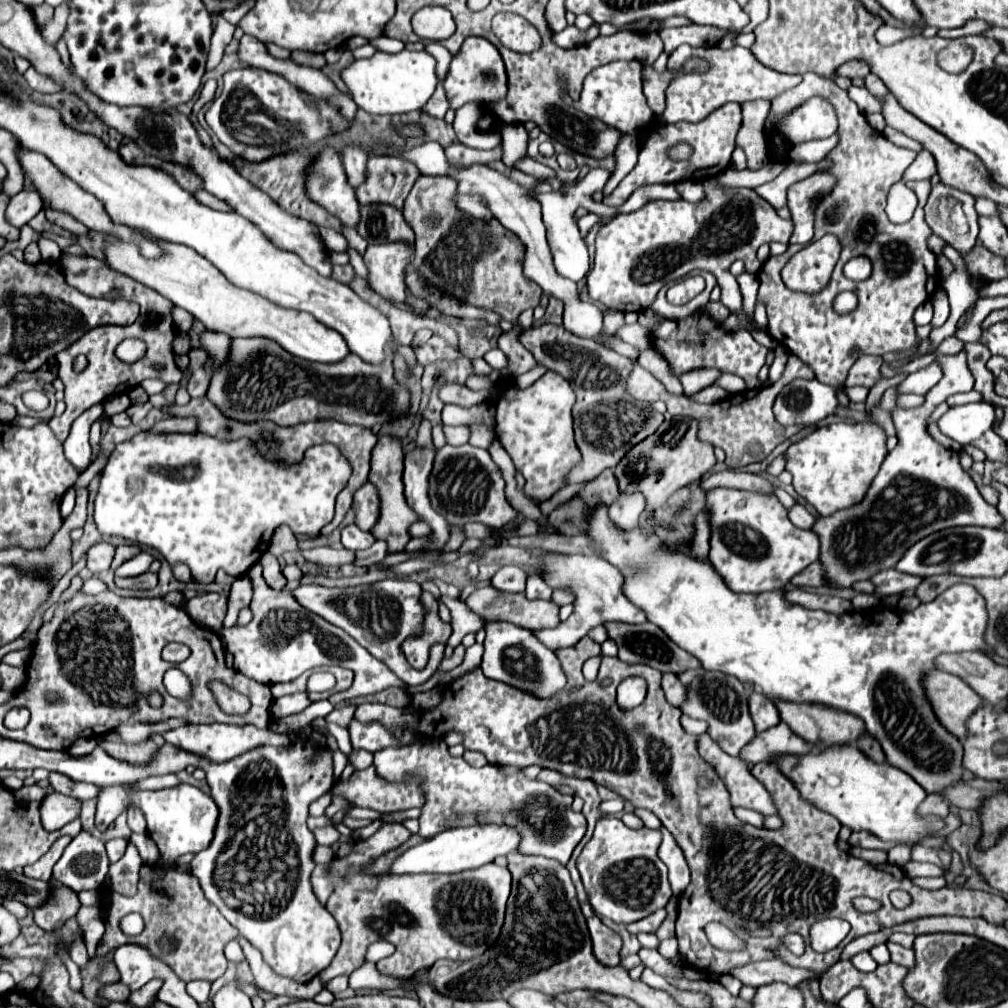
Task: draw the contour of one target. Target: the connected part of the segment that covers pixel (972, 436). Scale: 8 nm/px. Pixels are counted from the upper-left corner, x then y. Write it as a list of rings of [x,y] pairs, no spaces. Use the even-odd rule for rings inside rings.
[[[975,402],[965,406],[949,408],[937,424],[939,430],[959,442],[961,446],[971,446],[977,438],[981,438],[995,422],[995,408],[987,402]]]

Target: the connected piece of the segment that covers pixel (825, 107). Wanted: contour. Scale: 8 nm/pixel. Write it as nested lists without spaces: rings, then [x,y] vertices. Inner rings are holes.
[[[813,96],[783,117],[779,130],[792,145],[827,138],[837,131],[837,114],[831,102]]]

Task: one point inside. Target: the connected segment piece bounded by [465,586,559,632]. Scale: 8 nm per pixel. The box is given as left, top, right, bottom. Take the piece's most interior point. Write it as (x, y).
(534, 615)

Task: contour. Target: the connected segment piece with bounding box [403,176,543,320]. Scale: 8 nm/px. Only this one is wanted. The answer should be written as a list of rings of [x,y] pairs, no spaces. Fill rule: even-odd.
[[[419,176],[405,200],[403,214],[415,232],[415,268],[423,270],[435,286],[467,298],[475,306],[495,310],[515,320],[523,310],[541,304],[543,288],[523,278],[523,244],[511,230],[495,222],[475,222],[451,210],[457,182],[443,176]]]

